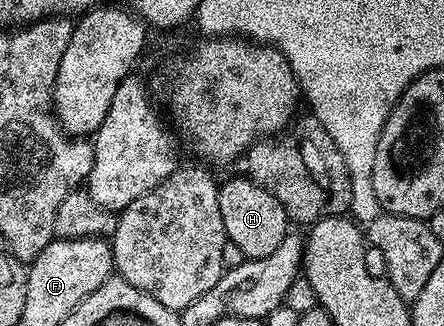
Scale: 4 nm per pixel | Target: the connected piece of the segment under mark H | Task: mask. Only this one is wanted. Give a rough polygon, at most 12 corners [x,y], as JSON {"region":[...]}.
{"region":[[250,177],[219,183],[221,221],[246,258],[289,233],[273,193]]}

